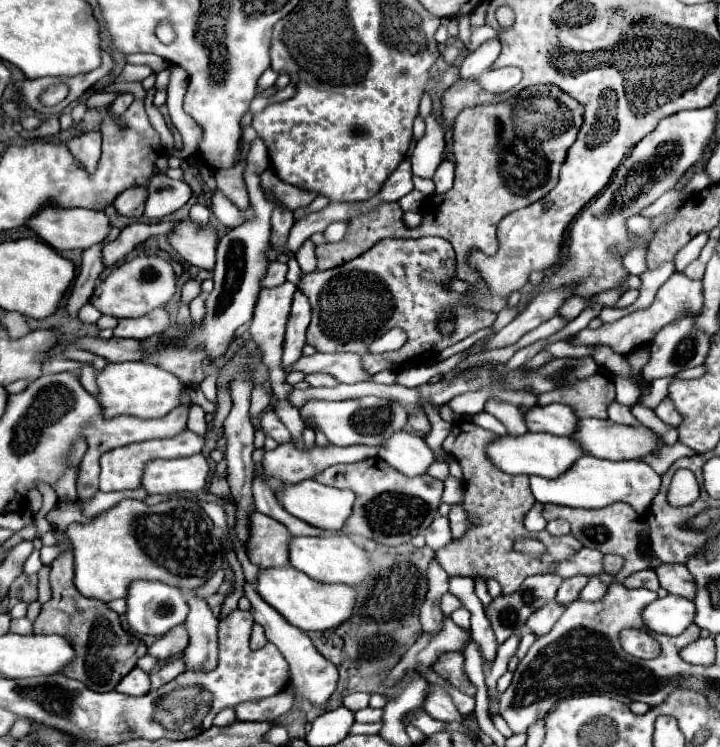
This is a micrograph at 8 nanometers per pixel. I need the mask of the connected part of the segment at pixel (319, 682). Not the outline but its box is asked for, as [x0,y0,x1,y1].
[244,582,338,706]

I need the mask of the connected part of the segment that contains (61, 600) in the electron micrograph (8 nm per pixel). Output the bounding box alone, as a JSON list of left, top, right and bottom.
[34,536,148,690]

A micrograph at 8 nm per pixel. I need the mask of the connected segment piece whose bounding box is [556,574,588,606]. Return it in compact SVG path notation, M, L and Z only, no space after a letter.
M582 574L572 576L572 578L566 578L566 580L562 582L562 586L558 588L556 602L564 604L564 606L568 606L570 602L574 602L574 600L578 598L580 590L586 586L586 582L588 582L588 576L582 576Z

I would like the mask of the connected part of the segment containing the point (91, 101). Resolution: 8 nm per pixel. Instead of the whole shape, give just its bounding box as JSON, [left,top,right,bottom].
[86,94,116,110]

